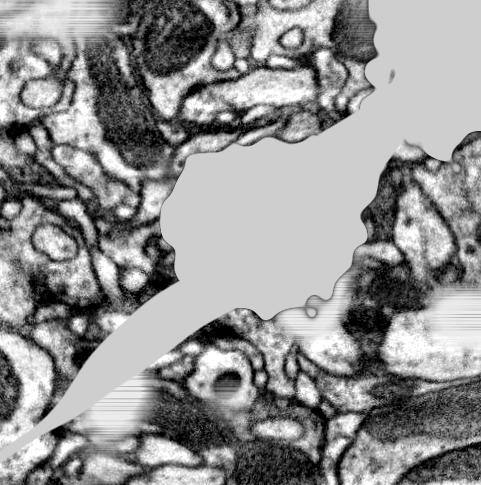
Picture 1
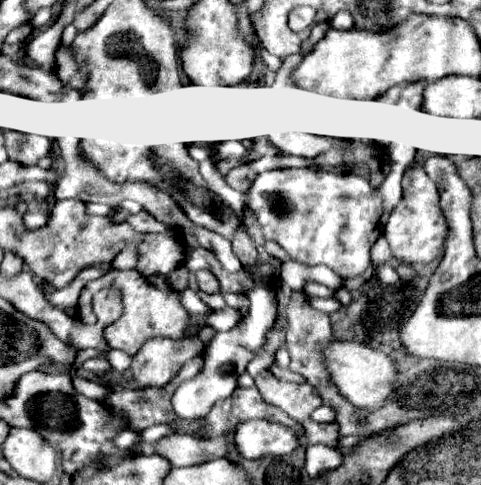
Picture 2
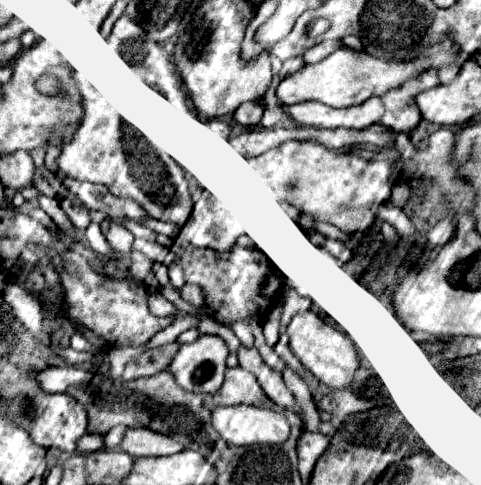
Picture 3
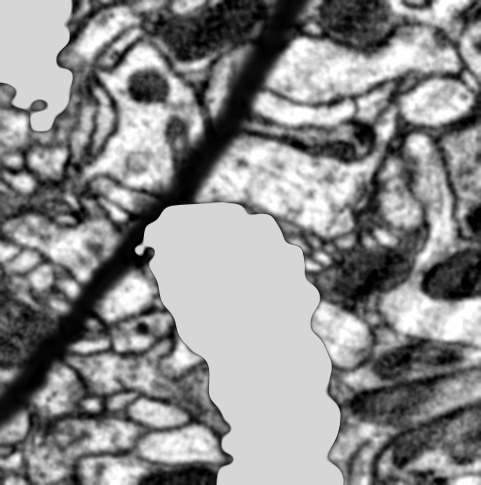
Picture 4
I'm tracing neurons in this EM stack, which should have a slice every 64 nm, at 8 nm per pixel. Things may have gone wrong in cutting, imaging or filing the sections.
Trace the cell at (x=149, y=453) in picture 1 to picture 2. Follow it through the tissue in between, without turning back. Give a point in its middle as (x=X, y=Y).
(x=181, y=450)

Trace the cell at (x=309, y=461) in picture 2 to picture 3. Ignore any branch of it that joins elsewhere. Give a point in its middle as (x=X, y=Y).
(x=312, y=445)

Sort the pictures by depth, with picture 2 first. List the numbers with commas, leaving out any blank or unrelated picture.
2, 4, 3, 1

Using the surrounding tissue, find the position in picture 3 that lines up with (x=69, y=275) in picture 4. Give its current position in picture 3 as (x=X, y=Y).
(x=37, y=266)

